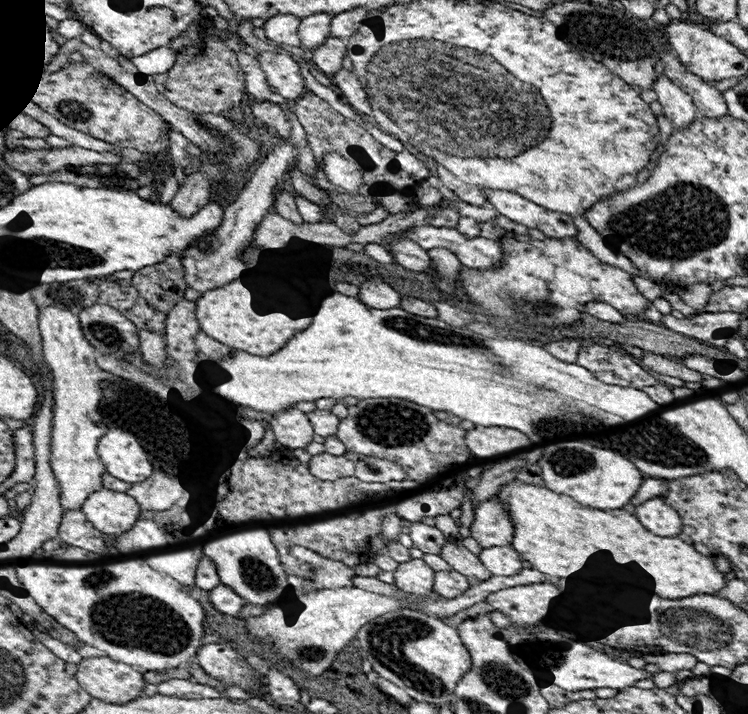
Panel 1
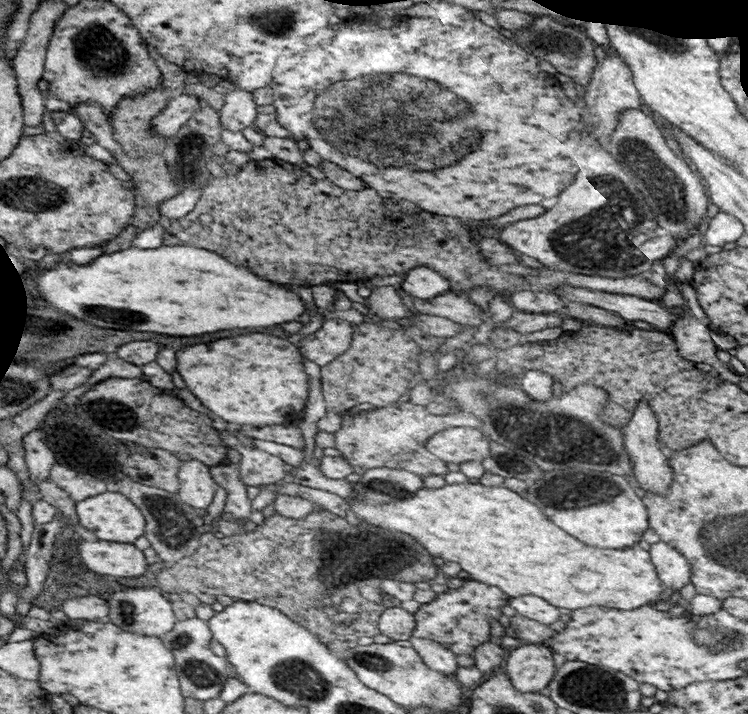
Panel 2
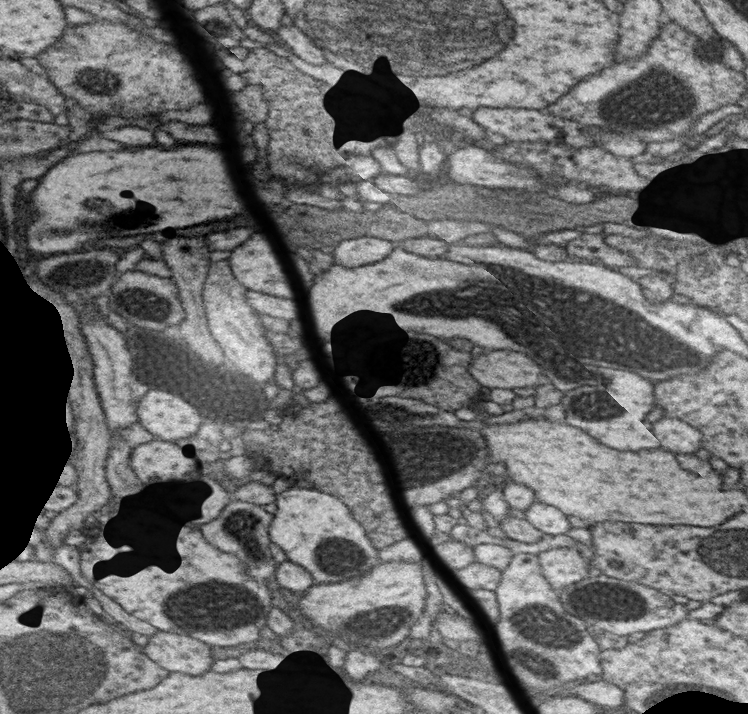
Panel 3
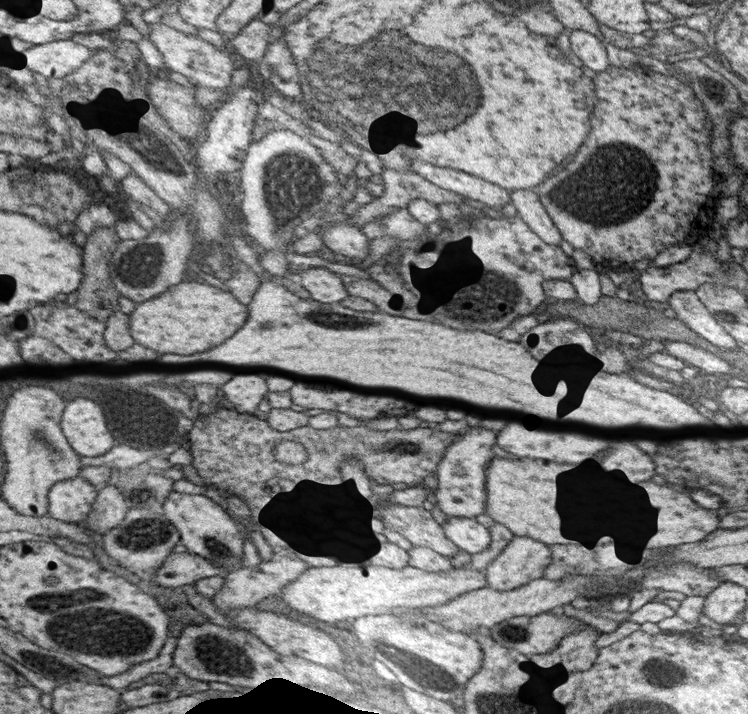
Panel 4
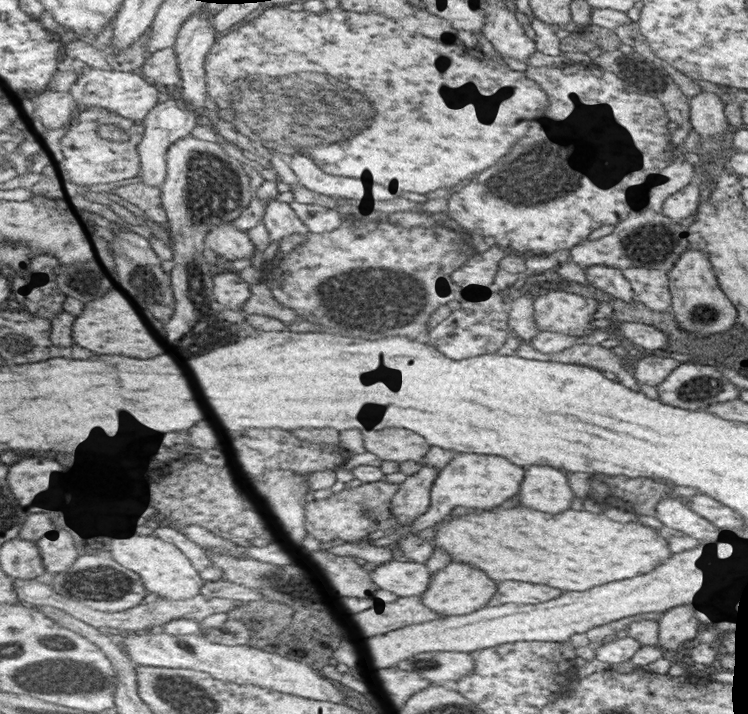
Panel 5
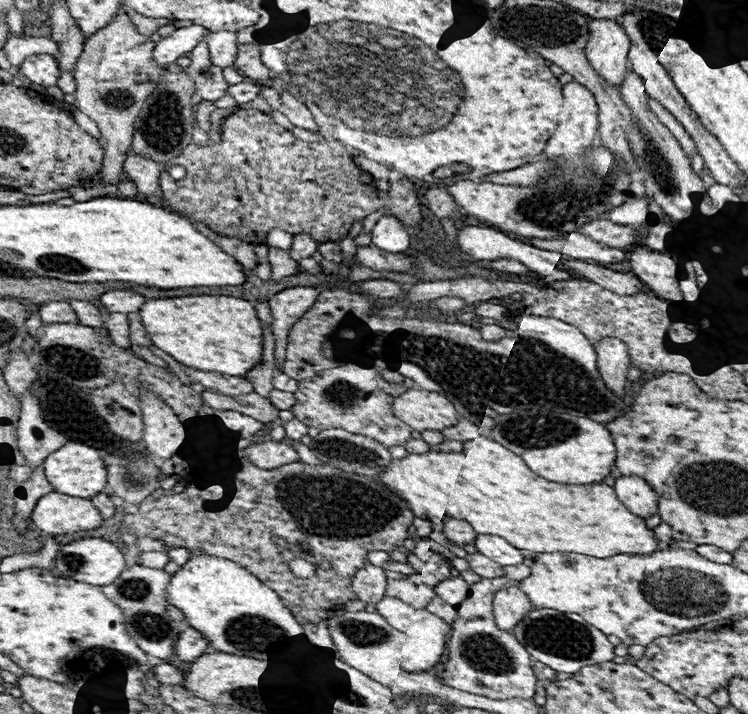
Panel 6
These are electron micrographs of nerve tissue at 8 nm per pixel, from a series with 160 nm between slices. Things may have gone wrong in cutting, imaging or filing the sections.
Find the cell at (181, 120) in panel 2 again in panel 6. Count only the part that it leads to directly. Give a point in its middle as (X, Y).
(173, 47)

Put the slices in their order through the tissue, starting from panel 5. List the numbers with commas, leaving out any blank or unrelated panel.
5, 4, 1, 3, 6, 2

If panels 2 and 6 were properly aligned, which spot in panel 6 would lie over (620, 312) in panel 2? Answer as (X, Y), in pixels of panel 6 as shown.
(592, 260)

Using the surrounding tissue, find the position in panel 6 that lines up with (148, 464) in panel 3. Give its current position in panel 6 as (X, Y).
(51, 516)

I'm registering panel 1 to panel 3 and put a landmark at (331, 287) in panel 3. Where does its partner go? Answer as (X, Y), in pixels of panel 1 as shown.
(335, 333)

